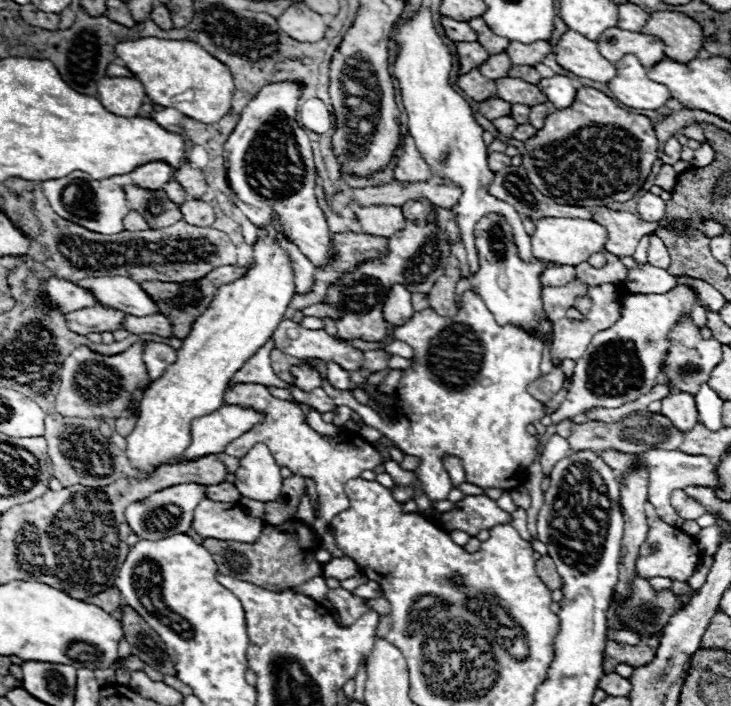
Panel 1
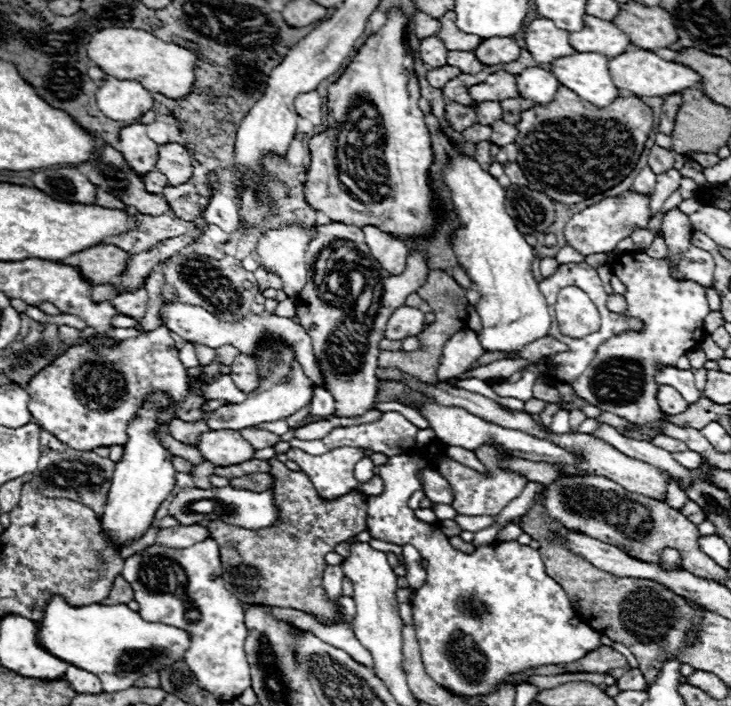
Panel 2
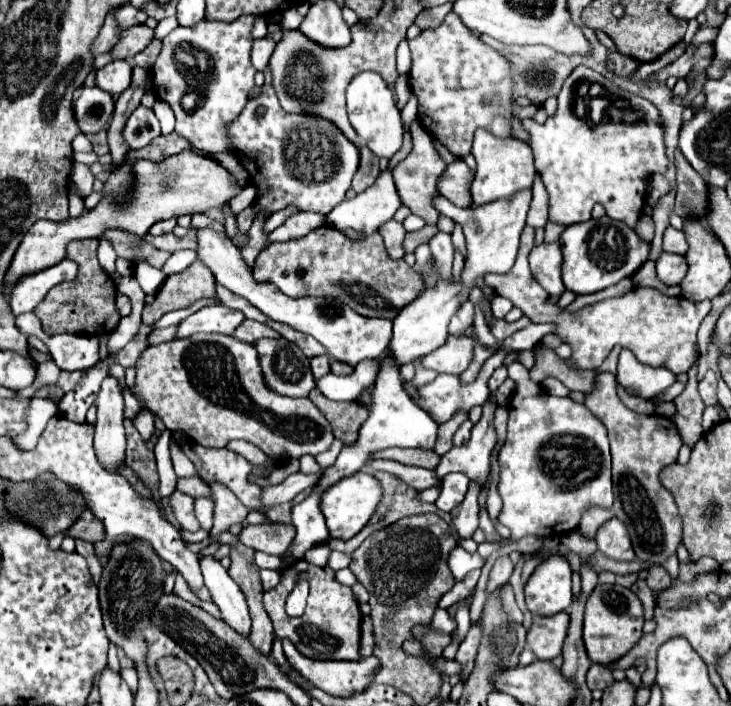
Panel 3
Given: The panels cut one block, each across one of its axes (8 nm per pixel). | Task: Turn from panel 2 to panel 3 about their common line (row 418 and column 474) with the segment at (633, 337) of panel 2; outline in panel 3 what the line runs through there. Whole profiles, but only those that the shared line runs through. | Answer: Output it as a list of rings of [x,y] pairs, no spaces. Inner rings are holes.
[[[480,624],[472,626],[468,630],[466,640],[460,644],[458,652],[456,652],[456,662],[462,666],[462,682],[466,682],[466,678],[470,676],[472,668],[474,668],[474,658],[476,658],[476,650],[480,644]]]

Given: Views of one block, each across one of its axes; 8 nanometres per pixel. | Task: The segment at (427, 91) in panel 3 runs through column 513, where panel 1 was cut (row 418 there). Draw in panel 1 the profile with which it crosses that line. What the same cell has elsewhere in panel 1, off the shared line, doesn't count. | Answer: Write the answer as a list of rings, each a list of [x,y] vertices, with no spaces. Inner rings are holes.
[[[144,340],[134,342],[128,350],[104,356],[96,354],[86,346],[74,348],[74,352],[64,360],[62,372],[60,372],[60,388],[56,396],[56,410],[62,416],[70,418],[130,418],[136,416],[136,412],[130,412],[130,398],[136,392],[136,388],[146,390],[150,384],[146,366],[142,362],[144,354]]]

